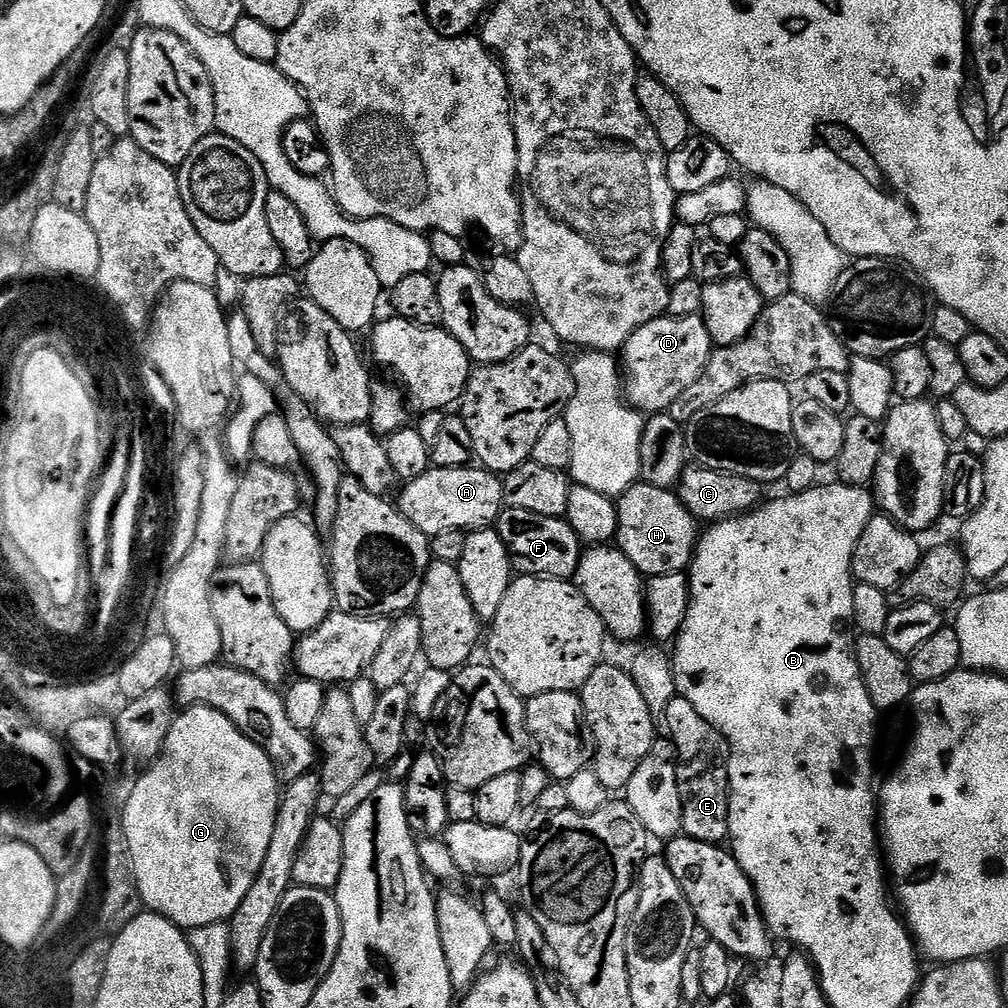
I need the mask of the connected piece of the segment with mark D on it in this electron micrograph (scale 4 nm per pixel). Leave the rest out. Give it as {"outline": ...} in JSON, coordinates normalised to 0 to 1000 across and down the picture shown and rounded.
{"outline":[[[658,313],[641,319],[625,335],[617,346],[617,388],[624,401],[637,411],[650,411],[663,409],[667,400],[681,388],[688,383],[690,376],[696,371],[700,359],[707,347],[707,339],[704,335],[704,327],[700,327],[700,319],[697,313],[688,313],[665,313]]]}

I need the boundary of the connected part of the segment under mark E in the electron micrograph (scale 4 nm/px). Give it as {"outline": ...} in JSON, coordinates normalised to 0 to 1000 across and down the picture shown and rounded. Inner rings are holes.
{"outline":[[[672,688],[657,709],[657,718],[663,721],[662,733],[671,742],[671,767],[673,768],[673,788],[677,792],[677,825],[692,835],[717,838],[722,833],[724,823],[724,764],[722,763],[722,733],[717,730],[681,692]]]}

